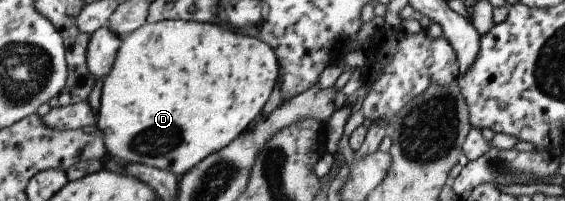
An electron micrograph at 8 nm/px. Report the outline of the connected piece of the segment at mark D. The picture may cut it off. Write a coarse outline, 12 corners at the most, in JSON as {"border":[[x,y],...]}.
{"border":[[217,24],[120,39],[95,126],[180,178],[245,132],[274,51]]}

